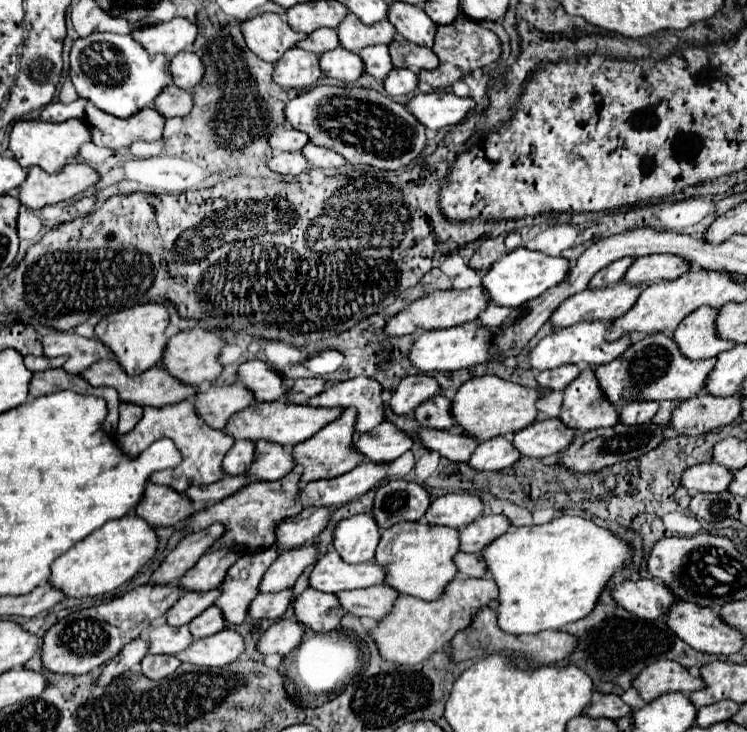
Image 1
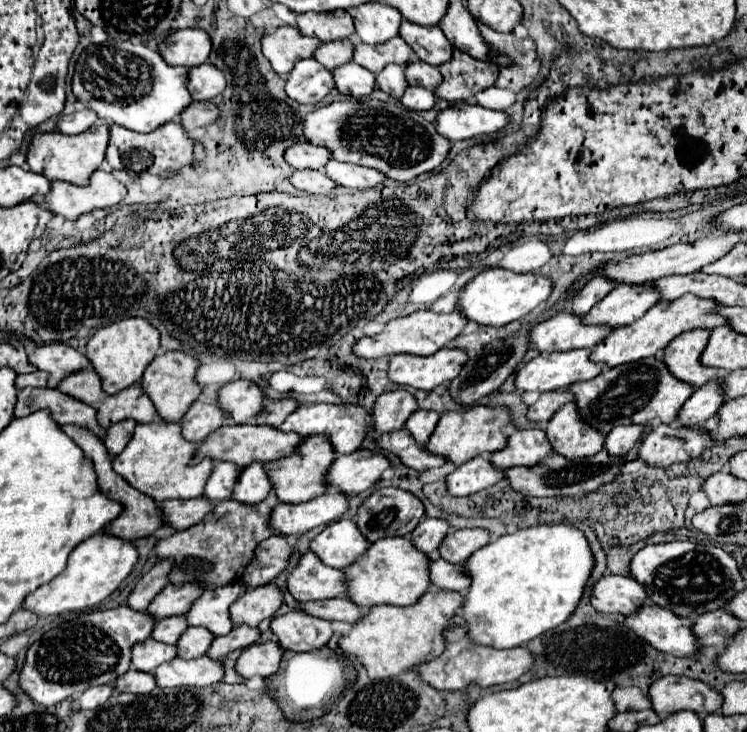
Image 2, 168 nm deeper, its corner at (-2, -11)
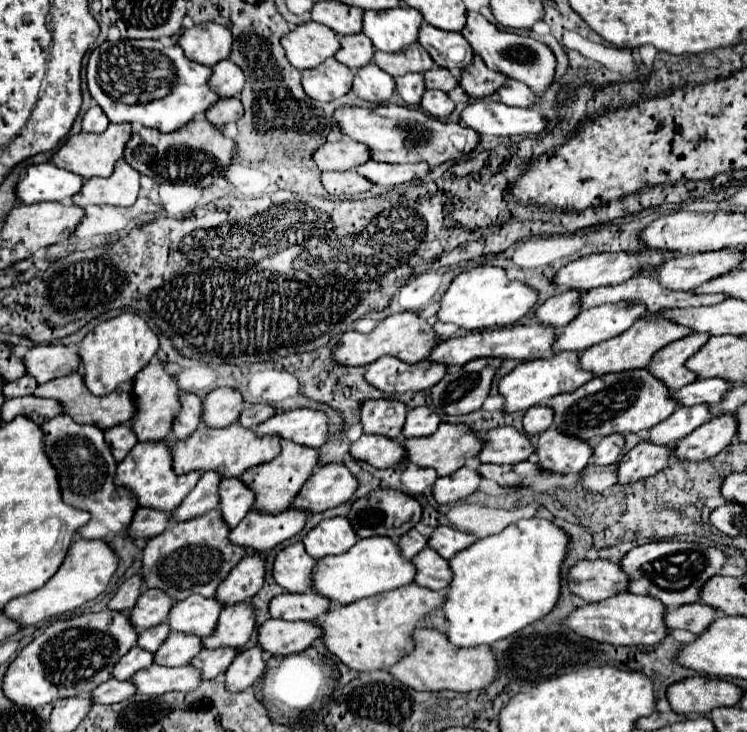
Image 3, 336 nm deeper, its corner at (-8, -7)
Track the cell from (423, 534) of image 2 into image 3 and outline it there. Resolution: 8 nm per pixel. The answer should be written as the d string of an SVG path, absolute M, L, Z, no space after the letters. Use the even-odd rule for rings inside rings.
M412 529L412 531L404 533L404 535L396 541L396 545L398 545L400 555L402 555L404 559L412 559L418 551L422 551L422 549L426 547L426 537L420 535L416 529Z

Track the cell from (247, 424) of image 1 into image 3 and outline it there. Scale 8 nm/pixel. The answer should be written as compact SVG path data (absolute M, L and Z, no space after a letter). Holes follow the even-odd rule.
M232 423L222 429L210 429L200 425L188 439L184 441L168 441L168 449L172 455L172 469L176 475L190 471L216 471L220 477L240 477L246 469L256 467L268 459L276 457L280 451L280 439L256 439L254 431Z

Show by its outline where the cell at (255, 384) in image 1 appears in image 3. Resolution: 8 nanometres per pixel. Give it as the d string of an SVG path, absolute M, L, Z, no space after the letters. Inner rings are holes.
M228 387L214 389L204 397L202 421L206 427L218 427L218 429L228 427L236 423L242 407L244 407L244 401L238 391Z

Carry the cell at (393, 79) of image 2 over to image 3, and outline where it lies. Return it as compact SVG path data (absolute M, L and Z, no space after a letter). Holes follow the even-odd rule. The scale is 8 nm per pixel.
M420 73L402 75L400 79L396 79L396 91L410 107L418 107L422 101L422 93L426 91L424 77Z

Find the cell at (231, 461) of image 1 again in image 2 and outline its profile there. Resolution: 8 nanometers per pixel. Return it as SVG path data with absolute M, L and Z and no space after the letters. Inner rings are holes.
M216 461L214 471L206 483L206 495L204 497L208 497L210 501L230 499L234 485L238 481L238 473L240 473L240 467L236 463Z

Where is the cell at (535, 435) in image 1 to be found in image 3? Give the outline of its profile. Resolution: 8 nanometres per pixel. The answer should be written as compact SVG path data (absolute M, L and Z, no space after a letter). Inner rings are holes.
M498 427L478 435L484 441L478 453L480 463L496 463L496 465L510 463L512 465L512 463L526 461L534 453L534 445L530 443L530 439L524 433L516 431L514 427Z

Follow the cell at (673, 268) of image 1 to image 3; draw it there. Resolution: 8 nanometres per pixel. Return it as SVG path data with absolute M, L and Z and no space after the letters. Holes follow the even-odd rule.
M616 303L616 307L592 307L588 311L580 311L574 321L556 331L556 339L552 343L552 353L558 355L562 351L584 351L596 343L612 339L624 333L634 321L636 315L644 315L644 307L636 307L636 303Z

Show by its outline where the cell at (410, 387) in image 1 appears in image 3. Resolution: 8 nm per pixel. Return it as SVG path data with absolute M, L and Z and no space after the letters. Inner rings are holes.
M374 399L362 405L362 429L370 435L384 435L396 439L402 433L406 419L406 405L392 399Z

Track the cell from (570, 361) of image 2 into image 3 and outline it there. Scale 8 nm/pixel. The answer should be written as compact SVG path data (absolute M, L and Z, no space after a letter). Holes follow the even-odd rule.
M564 351L564 355L552 355L548 359L524 361L498 381L498 393L504 397L502 411L518 413L518 411L528 411L528 407L534 407L534 405L544 405L550 397L574 391L580 385L588 383L592 377L594 377L592 373L580 369L578 353L574 351Z

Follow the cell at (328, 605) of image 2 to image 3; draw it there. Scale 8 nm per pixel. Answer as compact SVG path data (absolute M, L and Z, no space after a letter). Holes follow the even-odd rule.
M282 593L270 601L270 617L272 619L288 619L288 617L320 617L330 609L328 599L320 599L316 593Z

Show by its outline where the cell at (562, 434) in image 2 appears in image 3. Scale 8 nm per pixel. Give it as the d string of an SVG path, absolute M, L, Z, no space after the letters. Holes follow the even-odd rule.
M548 429L536 443L536 455L540 471L568 475L582 473L592 457L592 447L584 443L584 439L570 439L568 435L560 435L556 429Z

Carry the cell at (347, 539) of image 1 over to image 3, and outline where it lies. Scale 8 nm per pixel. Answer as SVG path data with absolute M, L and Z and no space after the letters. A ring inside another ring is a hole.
M346 517L322 519L316 527L312 527L304 537L304 549L310 557L320 559L324 555L340 555L356 543L356 533L352 531Z

